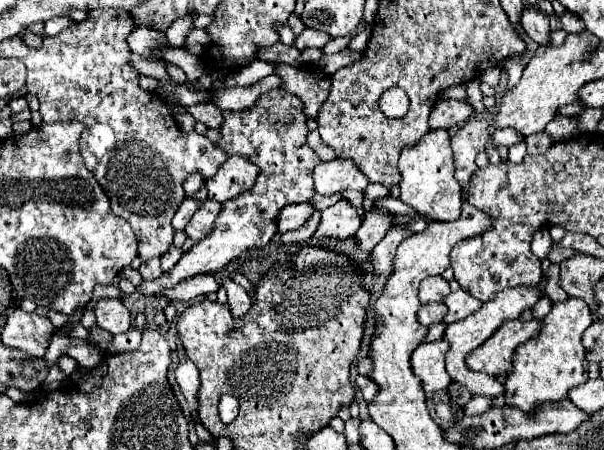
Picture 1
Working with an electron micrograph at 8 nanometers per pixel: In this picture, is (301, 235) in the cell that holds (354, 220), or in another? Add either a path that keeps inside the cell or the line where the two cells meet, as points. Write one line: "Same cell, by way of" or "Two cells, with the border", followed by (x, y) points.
Two cells, with the border (312, 240), (313, 233), (315, 232), (315, 229), (318, 227), (318, 224), (320, 223), (320, 212)

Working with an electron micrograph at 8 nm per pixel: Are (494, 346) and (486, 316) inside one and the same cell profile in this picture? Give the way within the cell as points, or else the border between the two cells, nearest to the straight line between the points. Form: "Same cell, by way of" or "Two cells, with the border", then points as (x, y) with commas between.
Two cells, with the border (468, 355), (488, 340), (504, 322), (516, 319)

